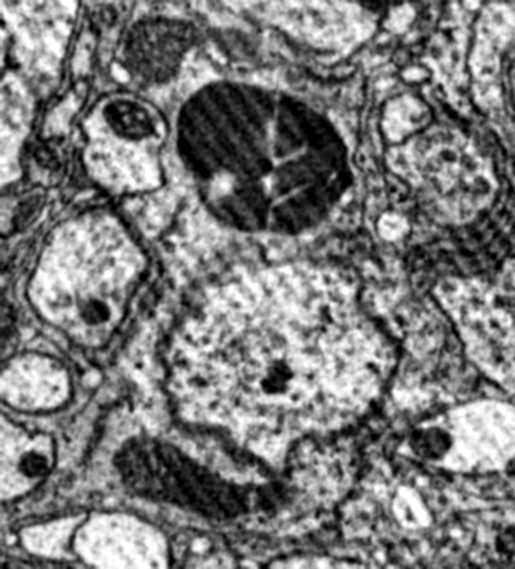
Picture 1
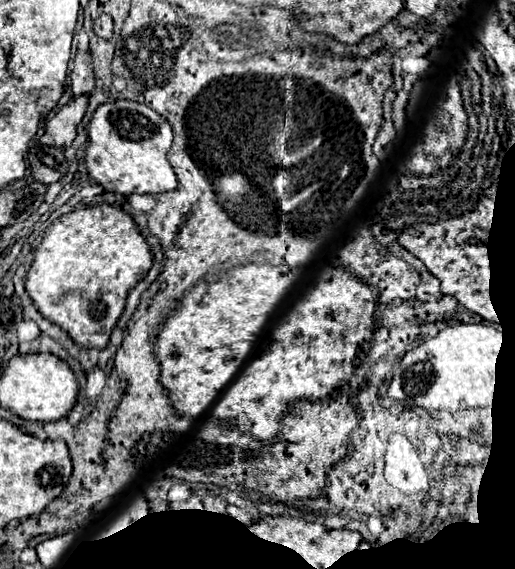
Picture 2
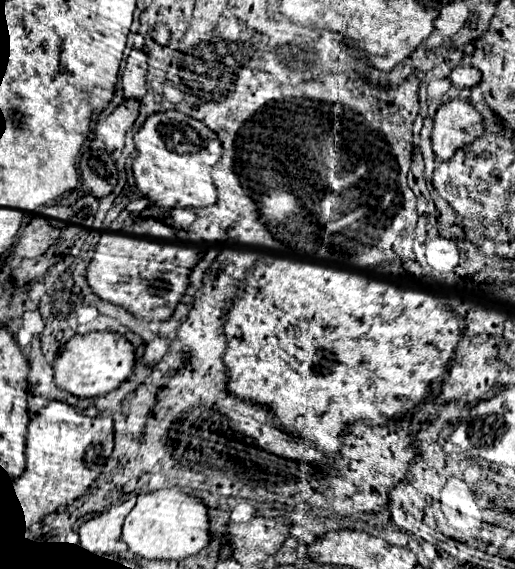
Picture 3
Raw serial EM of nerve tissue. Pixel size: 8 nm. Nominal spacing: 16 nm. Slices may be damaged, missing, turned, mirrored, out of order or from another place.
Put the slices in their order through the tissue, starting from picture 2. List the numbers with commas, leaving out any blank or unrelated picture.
2, 3, 1

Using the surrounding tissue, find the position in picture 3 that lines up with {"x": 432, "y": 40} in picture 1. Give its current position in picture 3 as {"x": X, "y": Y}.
{"x": 484, "y": 39}

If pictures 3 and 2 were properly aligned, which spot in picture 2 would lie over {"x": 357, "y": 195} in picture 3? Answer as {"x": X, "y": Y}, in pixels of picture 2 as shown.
{"x": 310, "y": 169}

